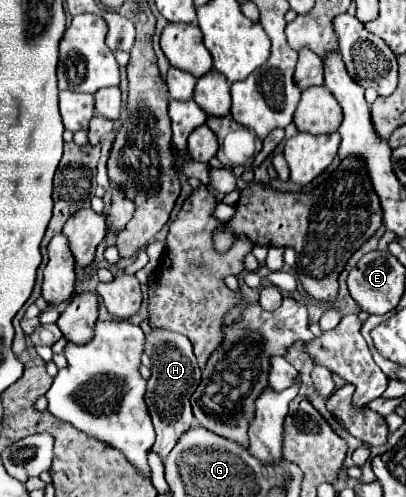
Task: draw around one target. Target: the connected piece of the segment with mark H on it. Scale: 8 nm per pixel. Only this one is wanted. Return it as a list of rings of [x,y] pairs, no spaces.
[[[152,330],[152,334],[146,336],[146,352],[152,356],[152,376],[148,380],[146,404],[158,434],[152,450],[158,452],[162,458],[166,458],[168,452],[180,440],[180,436],[194,424],[190,396],[200,384],[200,368],[192,352],[192,342],[176,332]]]

